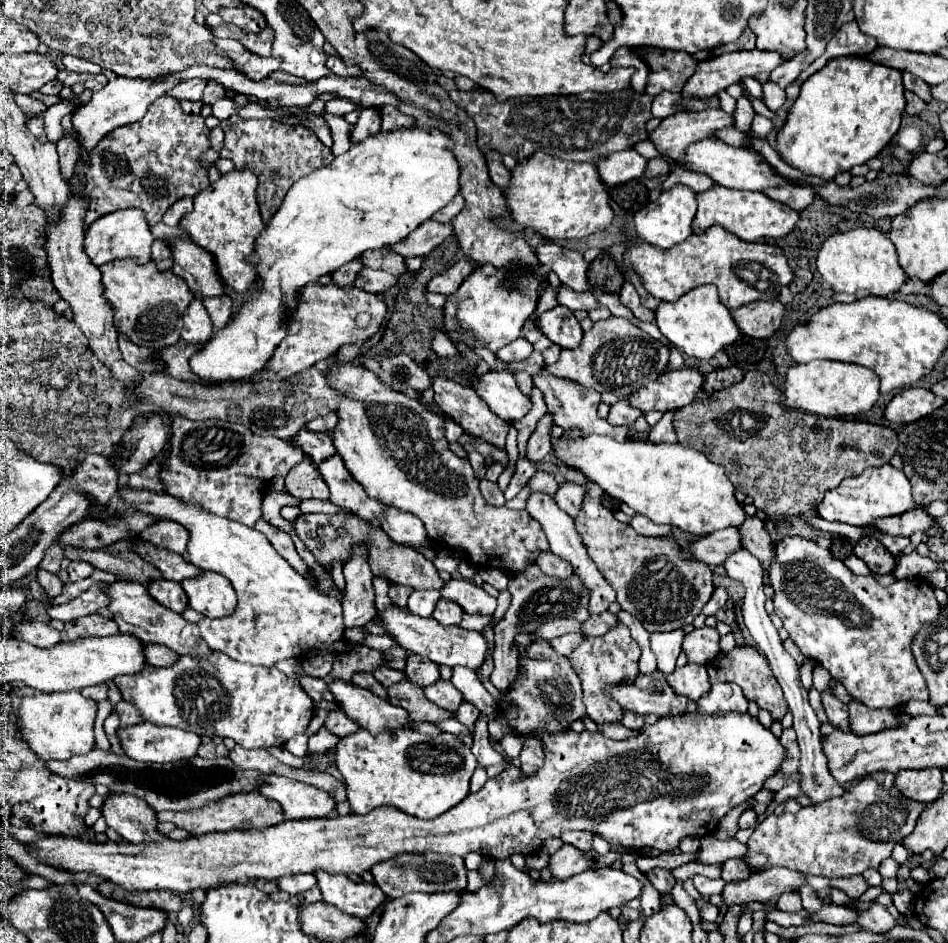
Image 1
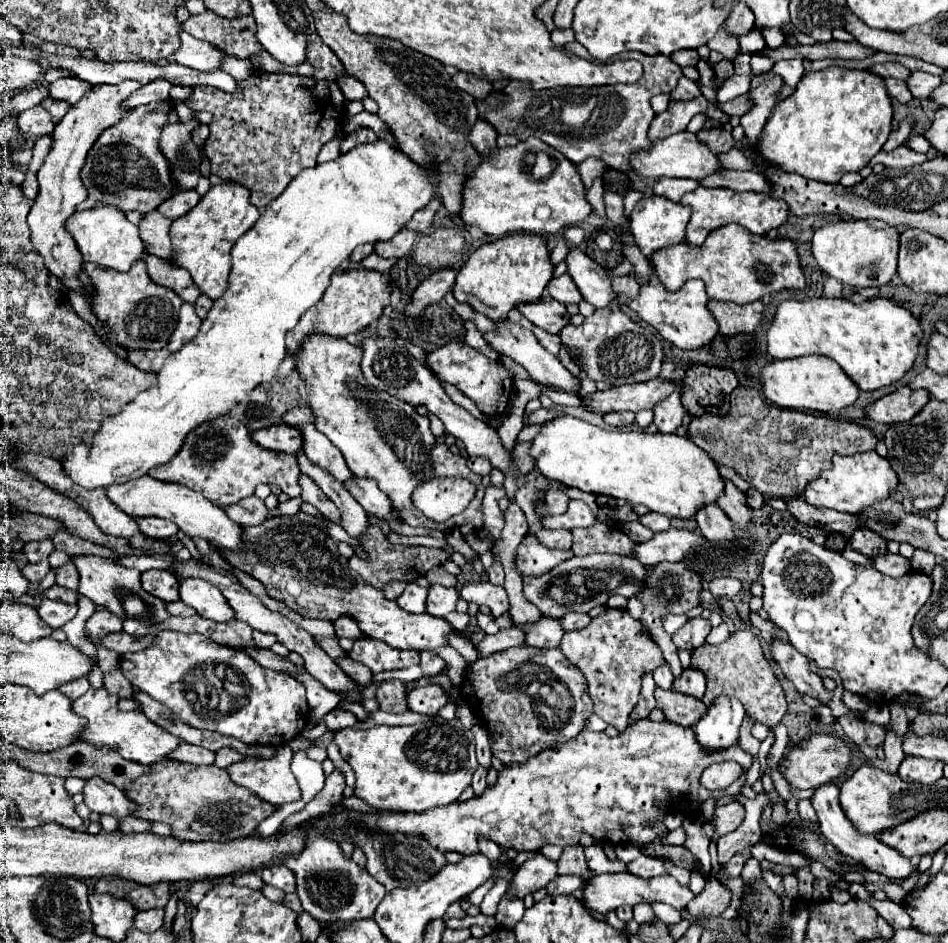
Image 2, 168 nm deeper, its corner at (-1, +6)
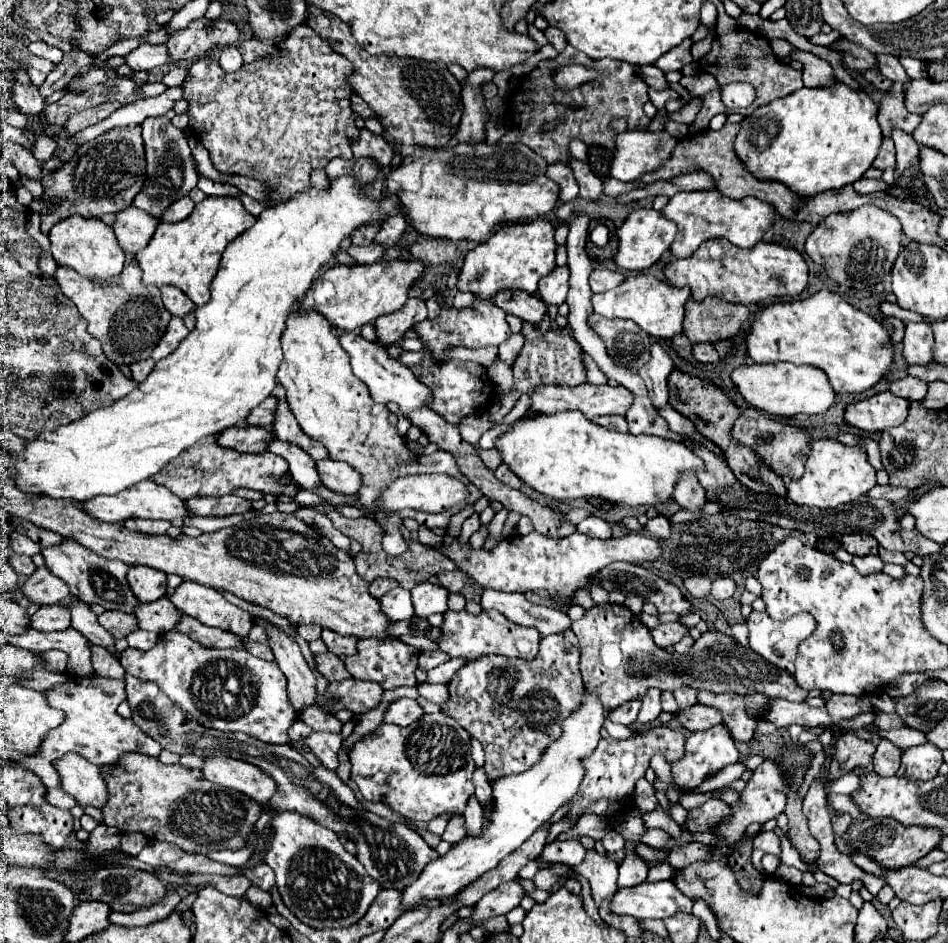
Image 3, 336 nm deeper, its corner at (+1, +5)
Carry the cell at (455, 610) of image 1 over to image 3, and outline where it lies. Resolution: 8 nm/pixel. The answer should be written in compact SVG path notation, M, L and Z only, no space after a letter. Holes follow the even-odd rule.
M419 583L411 589L411 601L417 617L427 619L433 613L447 611L447 589L433 583Z

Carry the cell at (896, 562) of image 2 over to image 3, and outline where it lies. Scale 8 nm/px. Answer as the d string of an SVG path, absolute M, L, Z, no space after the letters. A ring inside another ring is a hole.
M867 555L867 557L853 557L853 567L863 573L863 575L871 575L871 573L879 573L883 569L883 561L877 555Z

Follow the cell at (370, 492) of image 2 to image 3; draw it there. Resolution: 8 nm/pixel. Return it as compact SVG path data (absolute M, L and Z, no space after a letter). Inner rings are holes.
M321 459L315 461L315 467L319 471L319 477L323 483L327 483L329 489L341 491L347 495L357 495L361 487L361 475L347 467L347 463L331 461L331 459Z

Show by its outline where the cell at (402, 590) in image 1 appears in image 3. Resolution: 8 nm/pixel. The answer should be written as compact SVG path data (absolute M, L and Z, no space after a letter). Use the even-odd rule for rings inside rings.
M375 579L371 585L369 585L369 593L379 599L381 595L385 595L389 589L393 589L397 583L393 579Z

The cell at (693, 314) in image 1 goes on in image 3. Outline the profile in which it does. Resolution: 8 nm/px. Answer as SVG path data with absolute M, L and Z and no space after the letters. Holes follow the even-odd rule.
M635 275L627 277L619 287L593 295L593 309L595 313L607 319L631 319L643 331L647 331L655 339L667 339L683 333L683 317L685 317L685 301L691 297L689 289L677 289L659 281L653 275Z

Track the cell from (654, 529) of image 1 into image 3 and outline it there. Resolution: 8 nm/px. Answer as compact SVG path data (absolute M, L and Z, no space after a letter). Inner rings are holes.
M657 515L655 519L647 521L647 533L659 541L669 537L669 519L663 515Z

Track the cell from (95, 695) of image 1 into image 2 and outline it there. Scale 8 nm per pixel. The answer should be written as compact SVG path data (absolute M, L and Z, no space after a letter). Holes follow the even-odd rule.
M81 678L81 680L73 680L73 682L65 684L65 686L61 686L59 690L61 690L63 694L67 694L71 700L75 700L75 698L81 698L89 688L91 688L91 686L89 686L87 678Z

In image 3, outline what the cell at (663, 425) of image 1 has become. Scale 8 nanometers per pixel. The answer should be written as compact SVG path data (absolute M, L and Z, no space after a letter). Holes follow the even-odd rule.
M659 343L651 345L651 359L647 365L641 367L639 375L645 381L653 405L659 409L669 399L669 387L667 387L667 375L673 371L673 361L665 353L665 349Z

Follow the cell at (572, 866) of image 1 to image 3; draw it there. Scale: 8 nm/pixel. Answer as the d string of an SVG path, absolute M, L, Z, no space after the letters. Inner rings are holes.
M519 879L501 883L497 889L483 895L483 899L475 905L475 911L467 917L467 921L473 925L481 925L483 921L487 921L491 917L507 915L511 909L515 909L519 905L521 897L523 897L523 889L519 885Z

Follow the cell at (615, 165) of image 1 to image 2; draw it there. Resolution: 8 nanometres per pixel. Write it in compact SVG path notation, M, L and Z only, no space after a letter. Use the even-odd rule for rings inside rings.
M591 156L591 158L583 160L577 168L579 168L579 174L581 174L583 184L585 184L587 188L591 188L591 186L593 186L593 180L595 180L595 178L601 178L601 176L607 172L609 166L607 166L603 160Z

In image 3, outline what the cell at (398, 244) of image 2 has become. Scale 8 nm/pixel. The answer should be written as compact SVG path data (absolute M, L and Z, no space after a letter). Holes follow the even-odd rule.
M351 245L349 247L349 257L355 259L355 263L375 263L385 257L385 247L381 245Z

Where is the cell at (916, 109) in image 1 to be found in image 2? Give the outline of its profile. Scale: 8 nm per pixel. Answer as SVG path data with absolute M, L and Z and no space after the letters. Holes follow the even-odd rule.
M887 78L887 80L885 80L885 84L887 84L887 90L889 90L891 98L897 98L897 100L899 100L899 102L903 102L903 104L907 104L907 102L911 102L911 100L913 100L913 94L909 94L909 88L905 86L905 82L903 82L903 80Z

